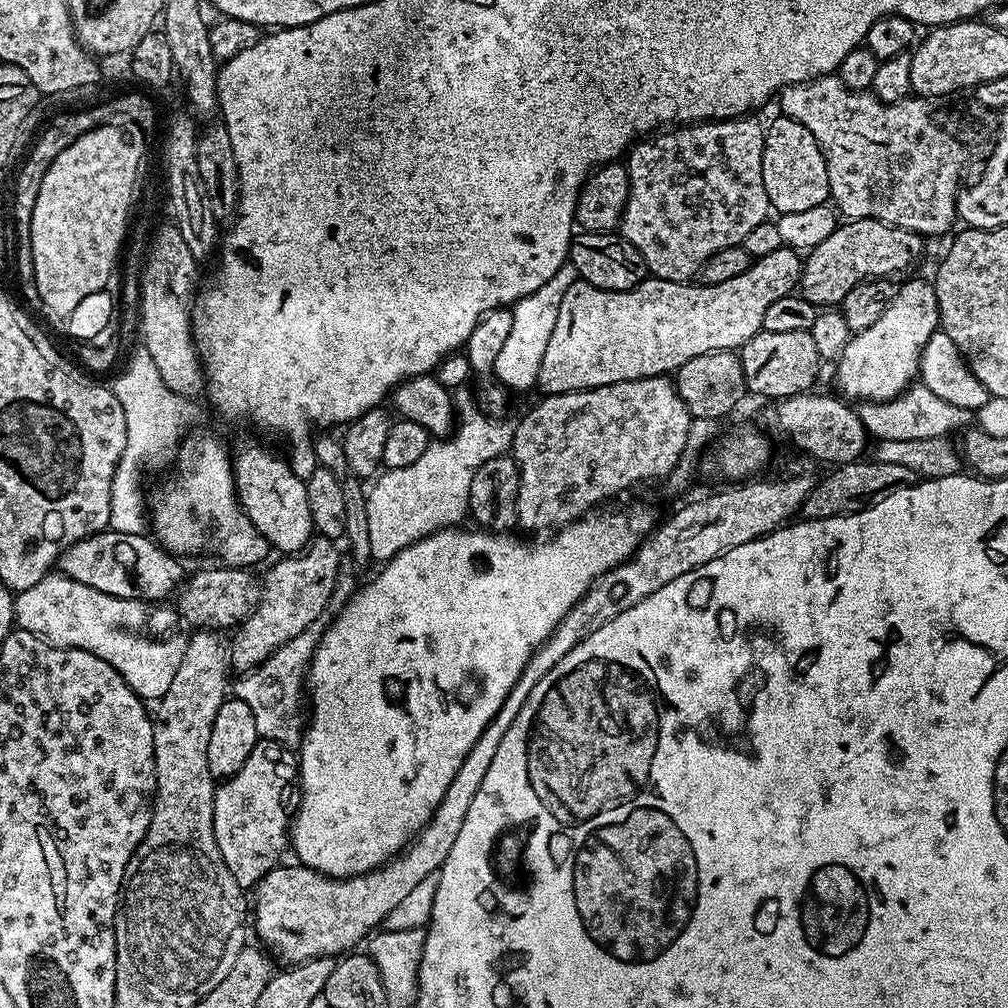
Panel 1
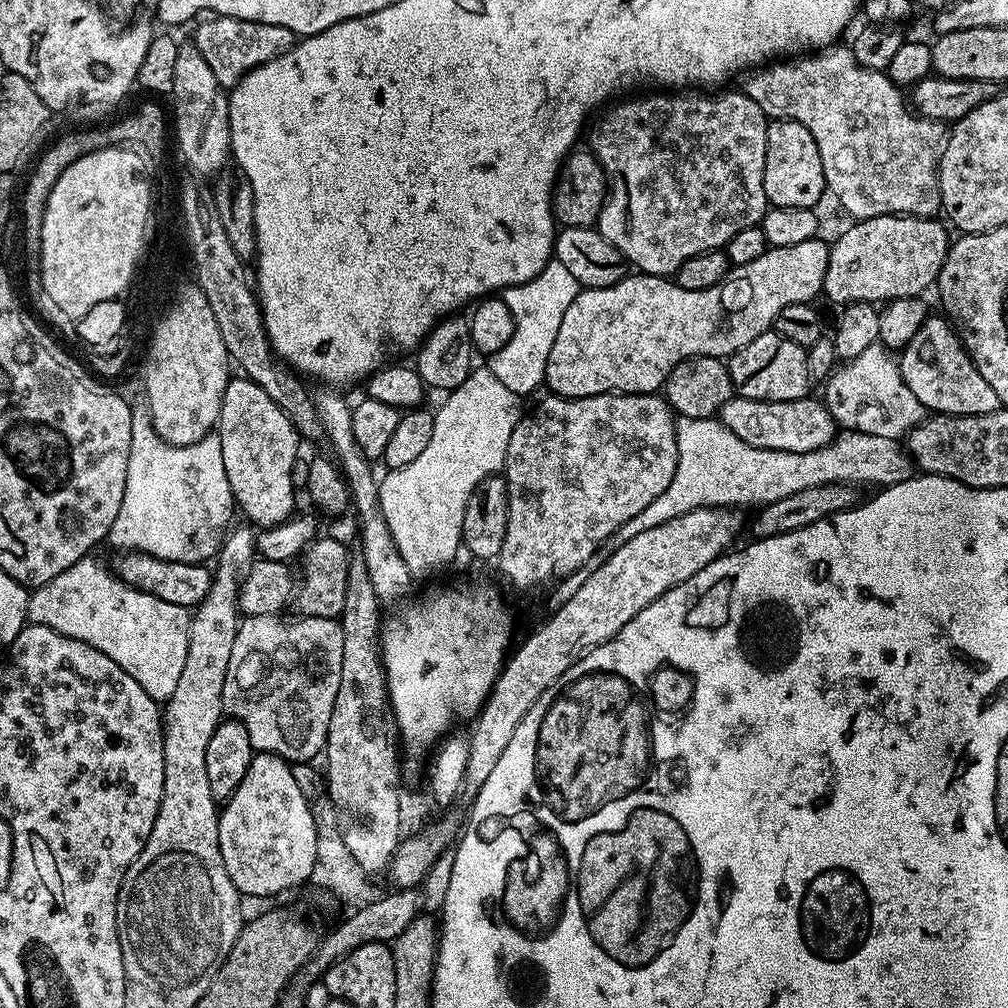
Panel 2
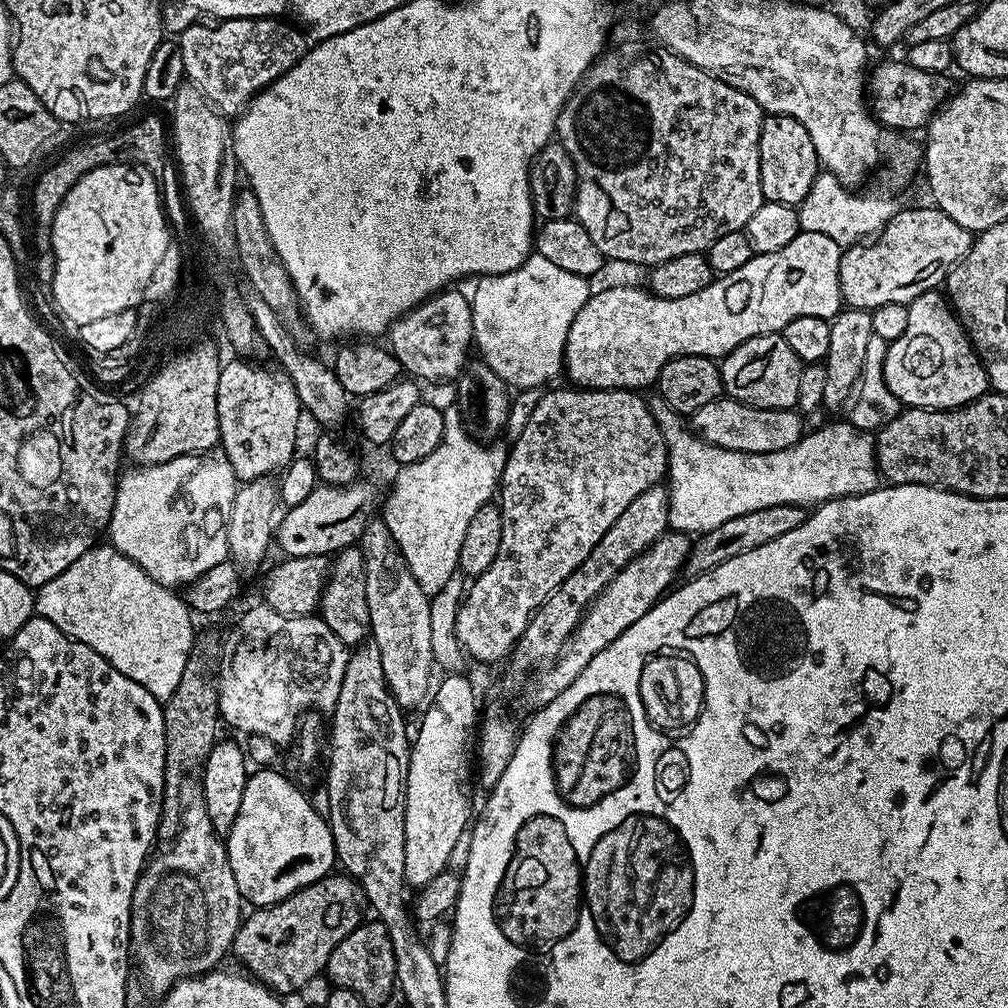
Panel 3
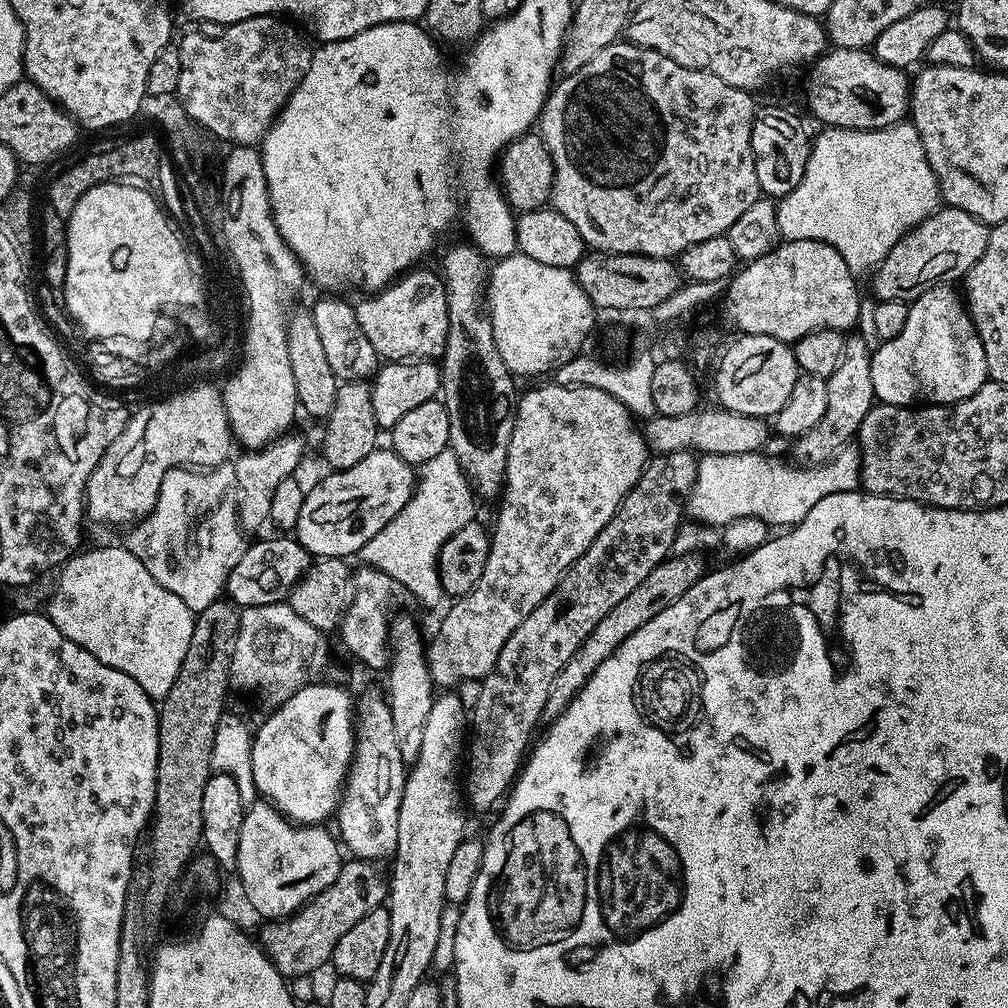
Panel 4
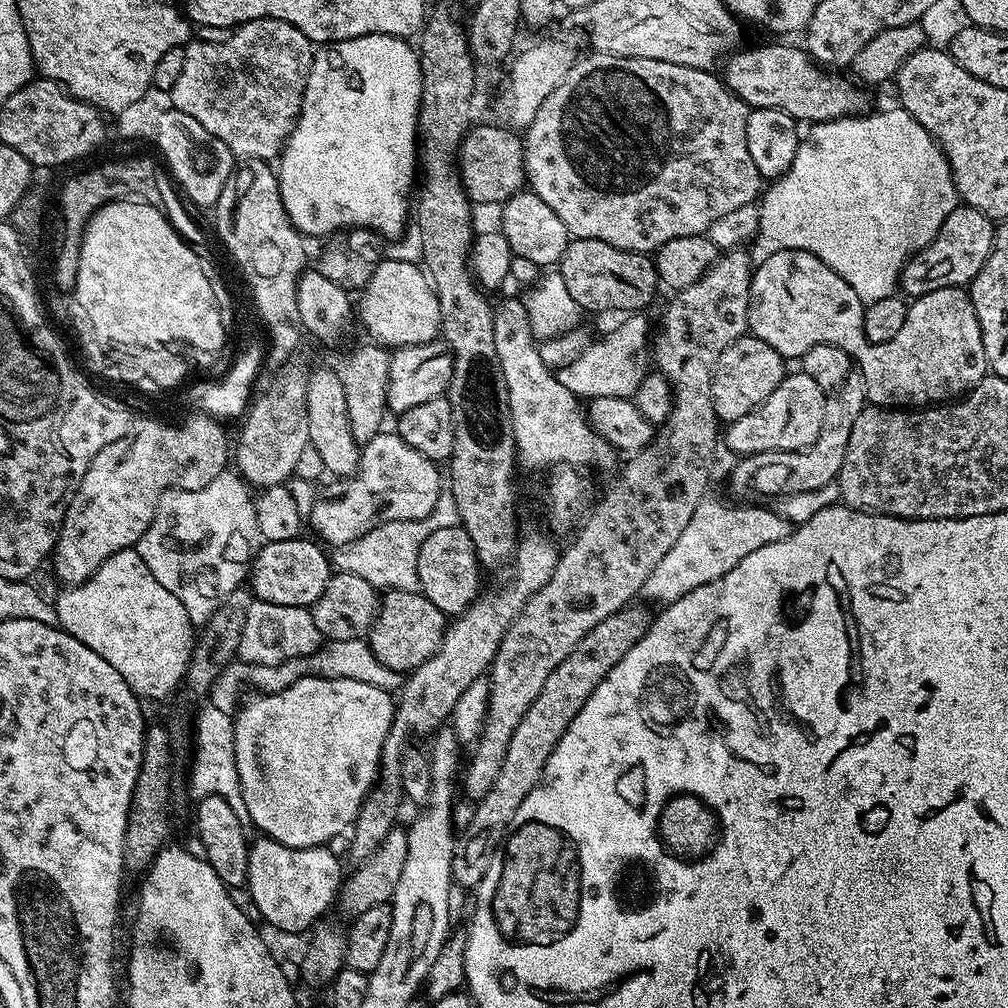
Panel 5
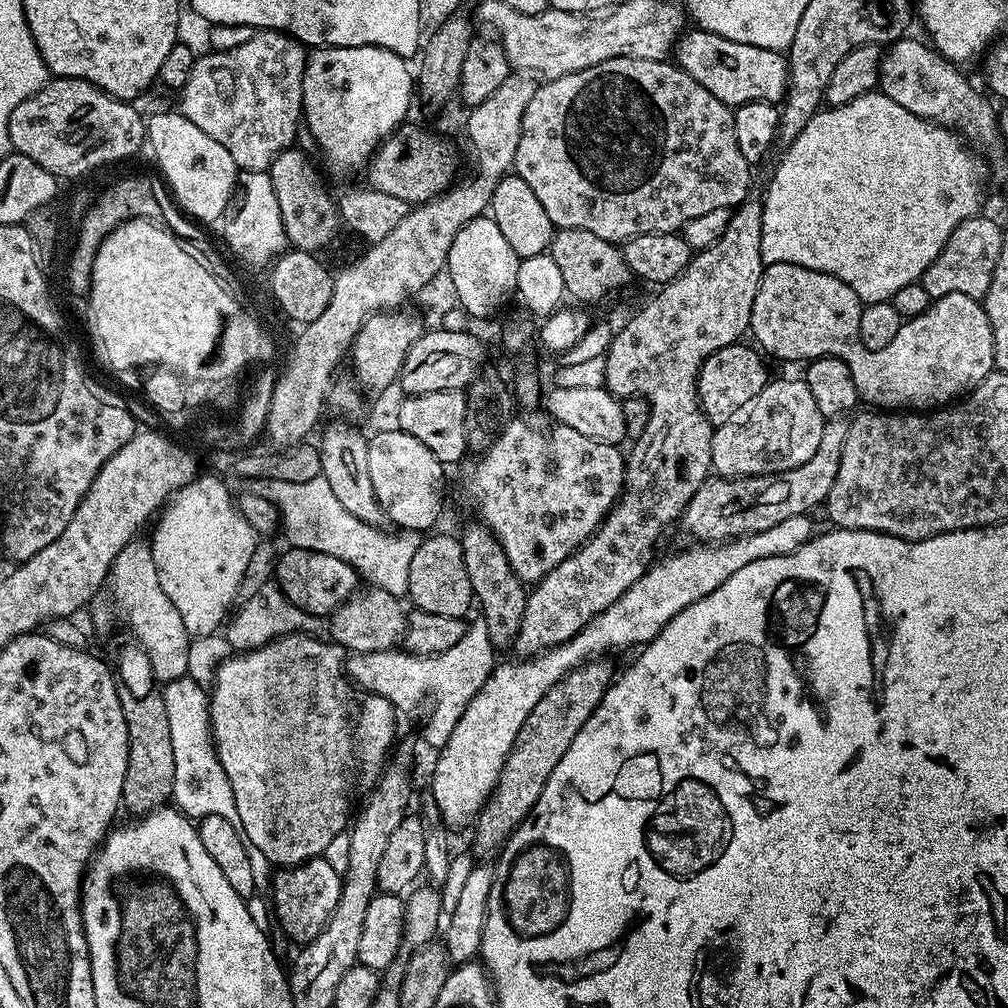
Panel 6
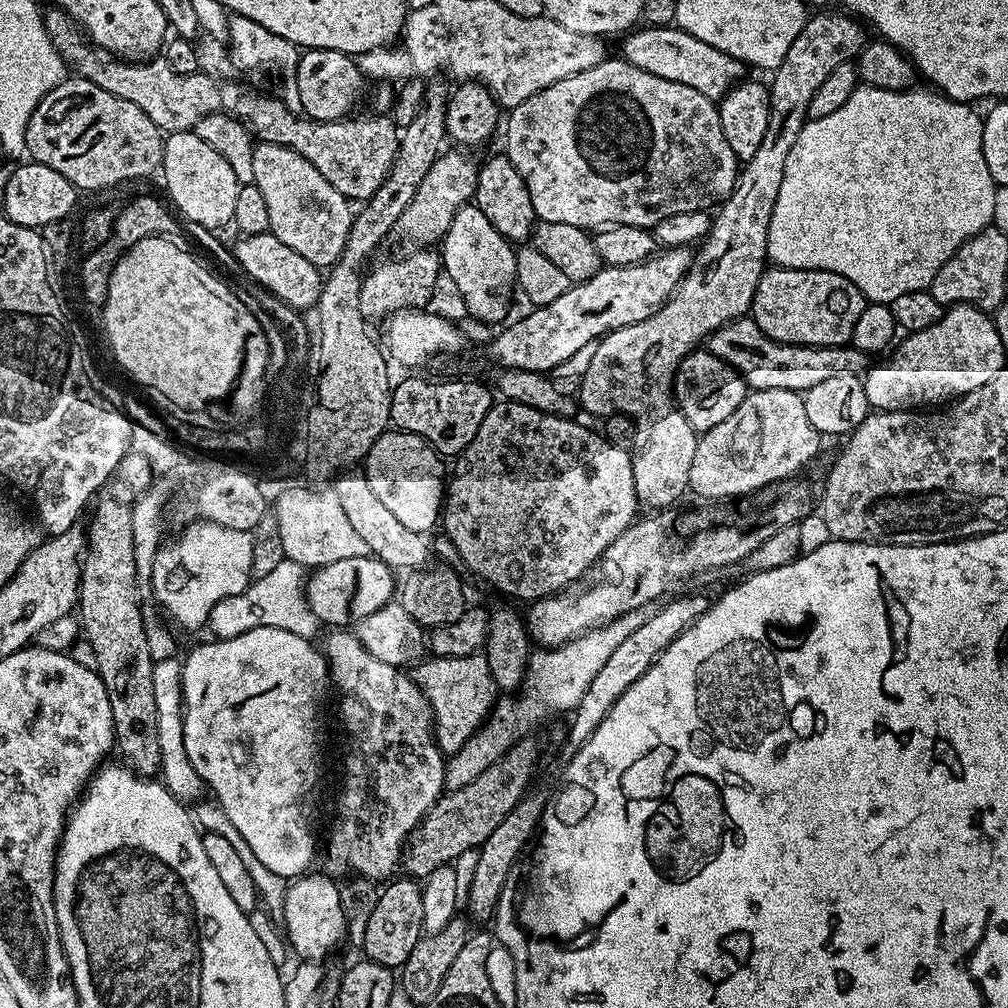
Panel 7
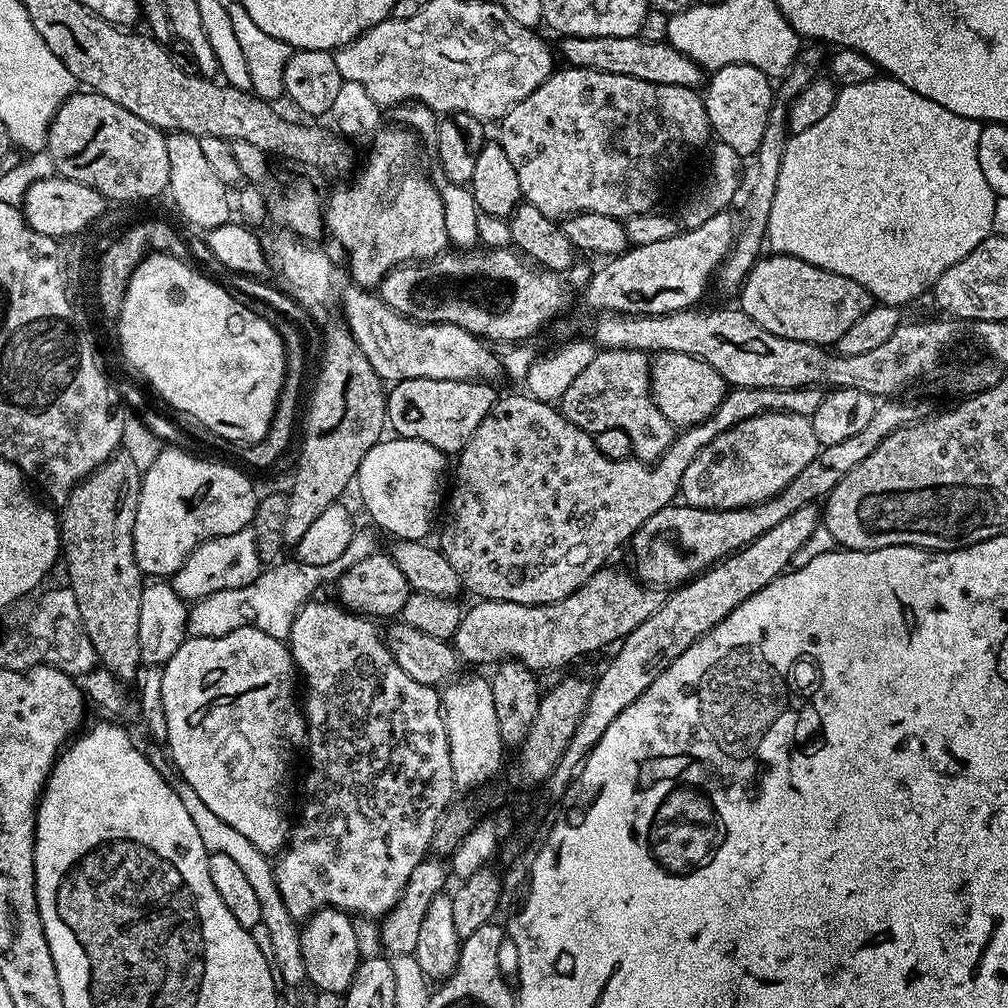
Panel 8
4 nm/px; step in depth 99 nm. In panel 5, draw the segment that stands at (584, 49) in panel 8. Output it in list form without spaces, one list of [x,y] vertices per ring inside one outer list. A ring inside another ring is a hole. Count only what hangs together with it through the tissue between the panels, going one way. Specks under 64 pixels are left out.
[[[760,44],[757,48],[741,47],[731,53],[723,61],[722,79],[742,103],[753,108],[773,108],[790,114],[797,122],[811,122],[821,124],[827,120],[841,120],[847,116],[862,116],[869,111],[868,96],[859,83],[853,82],[847,75],[836,70],[829,70],[815,63],[803,47],[795,48],[792,44]]]

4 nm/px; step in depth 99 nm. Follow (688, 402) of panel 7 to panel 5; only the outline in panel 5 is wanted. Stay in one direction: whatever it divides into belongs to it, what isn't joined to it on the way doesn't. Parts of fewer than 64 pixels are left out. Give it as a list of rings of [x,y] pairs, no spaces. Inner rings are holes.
[[[739,336],[718,358],[712,370],[712,401],[717,421],[731,422],[753,412],[779,386],[786,375],[785,357],[780,356],[774,346],[766,346],[757,336]]]

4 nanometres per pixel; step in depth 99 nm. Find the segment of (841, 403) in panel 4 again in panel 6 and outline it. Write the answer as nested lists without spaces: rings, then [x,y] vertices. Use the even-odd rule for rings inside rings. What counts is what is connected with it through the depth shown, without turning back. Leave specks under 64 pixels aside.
[[[844,418],[825,419],[818,450],[806,458],[802,466],[781,472],[767,472],[761,476],[717,476],[708,479],[694,490],[694,498],[680,515],[679,523],[696,542],[734,541],[740,536],[758,534],[795,515],[809,515],[827,501],[834,477],[842,463],[842,446],[846,442],[849,421]]]

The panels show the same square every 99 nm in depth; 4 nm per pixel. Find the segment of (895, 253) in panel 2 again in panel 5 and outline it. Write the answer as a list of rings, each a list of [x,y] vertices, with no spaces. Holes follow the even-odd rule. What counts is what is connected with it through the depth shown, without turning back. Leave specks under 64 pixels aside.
[[[958,206],[942,222],[942,230],[920,252],[909,260],[900,272],[898,288],[905,297],[917,298],[943,288],[958,288],[971,285],[972,280],[982,270],[986,258],[992,252],[996,237],[994,222],[986,214],[967,206]]]

